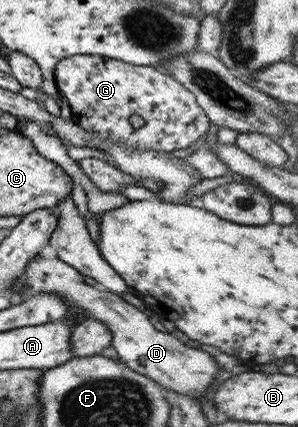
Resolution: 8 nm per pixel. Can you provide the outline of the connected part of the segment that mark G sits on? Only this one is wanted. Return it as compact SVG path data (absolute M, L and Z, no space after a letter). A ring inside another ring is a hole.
M76 54L62 58L56 63L53 83L62 97L66 99L70 107L70 118L78 127L82 127L84 131L90 131L98 139L116 141L124 147L170 152L173 149L188 147L192 141L202 137L208 129L209 119L196 103L194 94L160 68L130 65L130 63L100 55ZM130 115L141 117L145 127L132 128L128 122Z

